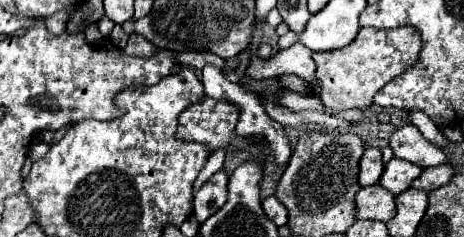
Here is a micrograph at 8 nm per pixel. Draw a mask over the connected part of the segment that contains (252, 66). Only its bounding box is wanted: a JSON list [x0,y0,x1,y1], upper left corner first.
[245,42,315,86]

